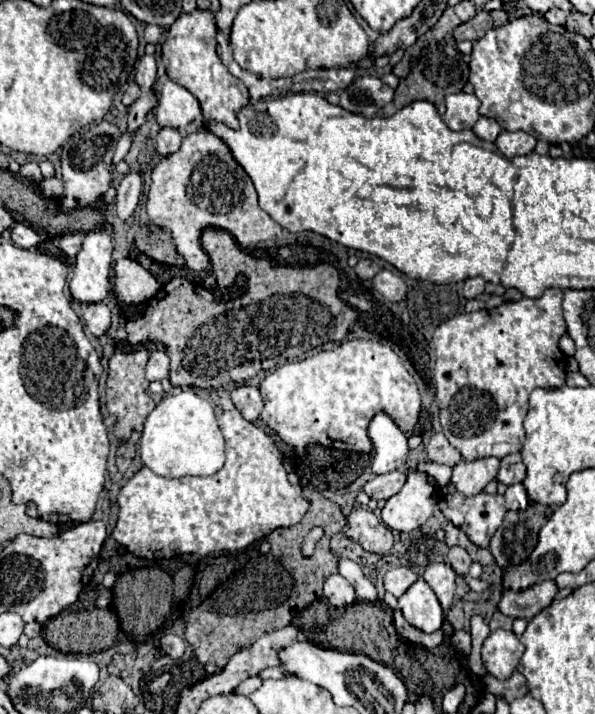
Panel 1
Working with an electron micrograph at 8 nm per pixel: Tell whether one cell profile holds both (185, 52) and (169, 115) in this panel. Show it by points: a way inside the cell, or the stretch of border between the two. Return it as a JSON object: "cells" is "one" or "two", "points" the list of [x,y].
{"cells":"two","points":[[170,80],[180,84],[180,86],[186,88],[188,92],[191,92],[196,97],[201,106],[201,118]]}

